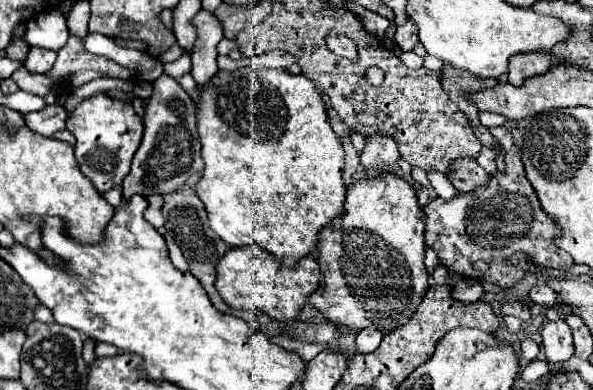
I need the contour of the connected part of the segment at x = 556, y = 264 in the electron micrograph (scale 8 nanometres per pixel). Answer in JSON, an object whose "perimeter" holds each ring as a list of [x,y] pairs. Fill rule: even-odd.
{"perimeter":[[[490,127],[490,133],[498,139],[498,143],[502,145],[502,149],[506,151],[506,169],[504,173],[496,173],[490,177],[490,183],[482,189],[478,189],[476,193],[458,193],[454,199],[444,201],[444,199],[434,199],[428,201],[424,207],[426,213],[426,245],[430,245],[438,257],[440,263],[444,263],[452,273],[464,275],[464,277],[472,277],[472,279],[484,279],[484,281],[492,281],[500,287],[512,287],[518,279],[522,279],[526,273],[522,273],[522,269],[510,269],[510,265],[506,265],[506,257],[514,255],[516,251],[524,251],[528,257],[534,257],[534,261],[538,261],[538,265],[548,267],[548,269],[568,269],[574,265],[574,259],[556,247],[556,237],[562,233],[562,229],[558,227],[558,223],[546,215],[546,211],[542,211],[542,205],[534,193],[534,187],[530,185],[530,181],[526,179],[524,173],[524,165],[520,161],[520,151],[514,147],[512,143],[512,135],[504,129],[504,127]],[[474,261],[486,261],[488,263],[488,271],[486,273],[478,273],[474,271],[470,265]]]}

